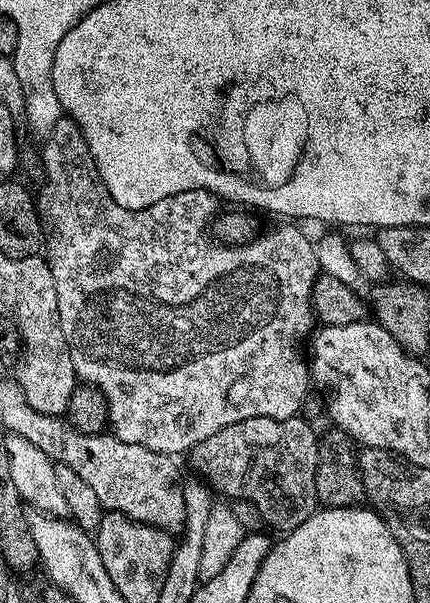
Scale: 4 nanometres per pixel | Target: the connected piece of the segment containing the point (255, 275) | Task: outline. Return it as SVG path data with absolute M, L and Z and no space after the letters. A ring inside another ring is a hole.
M63 117L55 125L55 129L51 129L49 135L44 136L41 147L41 165L45 169L45 184L41 187L41 193L38 192L37 200L39 206L39 214L43 220L44 226L47 228L47 251L49 247L49 255L47 254L47 262L49 268L53 270L53 280L55 281L55 293L57 294L57 308L59 309L59 325L65 334L65 340L69 342L69 352L71 353L71 361L73 368L77 374L78 380L82 383L90 383L95 385L103 393L105 398L104 410L107 412L107 427L108 430L119 441L127 441L131 445L143 445L147 449L151 449L155 453L163 453L170 457L178 457L184 453L192 452L195 445L199 445L199 441L207 441L207 437L211 437L215 433L219 433L219 429L227 429L227 425L235 425L239 421L247 421L251 417L271 417L272 419L292 419L302 414L301 406L305 403L305 382L310 382L308 366L297 356L297 351L293 346L297 343L297 334L308 336L311 328L315 323L315 316L311 306L313 301L313 286L317 284L317 276L319 268L317 263L317 248L314 240L309 240L303 232L300 231L300 226L294 225L292 222L282 222L282 227L277 227L274 231L269 231L266 235L258 234L256 237L236 245L226 245L224 242L216 241L209 236L209 222L217 215L217 206L219 200L216 195L210 191L203 189L191 189L187 193L175 193L171 197L163 197L163 201L159 201L155 205L151 205L147 209L139 209L132 211L131 209L123 209L123 205L115 205L115 201L111 197L111 193L107 193L107 185L103 185L103 181L97 172L97 166L93 163L93 158L89 152L89 146L85 140L85 134L82 133L80 125L73 119Z

